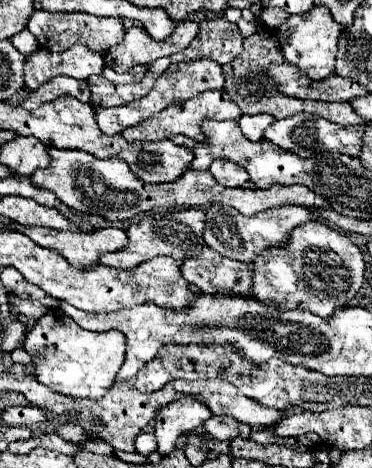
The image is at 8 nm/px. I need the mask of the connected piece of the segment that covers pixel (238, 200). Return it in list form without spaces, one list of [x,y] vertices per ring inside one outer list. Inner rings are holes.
[[[48,148],[52,156],[52,164],[44,170],[38,170],[32,174],[32,182],[40,188],[52,190],[58,200],[68,204],[70,208],[86,214],[100,214],[112,222],[118,220],[128,220],[134,218],[136,214],[142,214],[150,208],[204,208],[214,202],[228,204],[236,208],[244,216],[252,216],[260,210],[282,206],[282,204],[298,204],[298,206],[308,206],[308,208],[318,208],[324,206],[328,208],[328,200],[322,196],[314,194],[312,190],[292,184],[274,184],[268,190],[250,190],[250,188],[224,188],[216,182],[210,170],[198,172],[198,170],[188,170],[180,180],[168,182],[168,184],[144,184],[140,178],[132,174],[128,164],[120,158],[96,158],[96,156],[86,156],[80,150],[58,150],[58,148]]]

